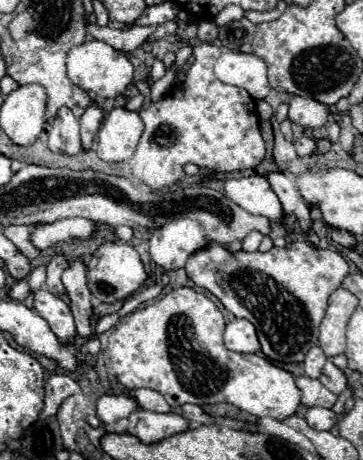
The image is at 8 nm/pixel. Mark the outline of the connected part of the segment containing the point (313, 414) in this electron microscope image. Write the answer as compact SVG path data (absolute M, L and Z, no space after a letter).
M310 407L304 419L312 429L318 429L318 431L330 431L336 425L336 413L324 407Z

